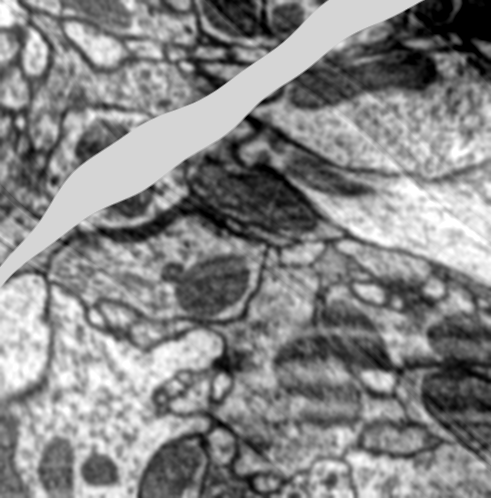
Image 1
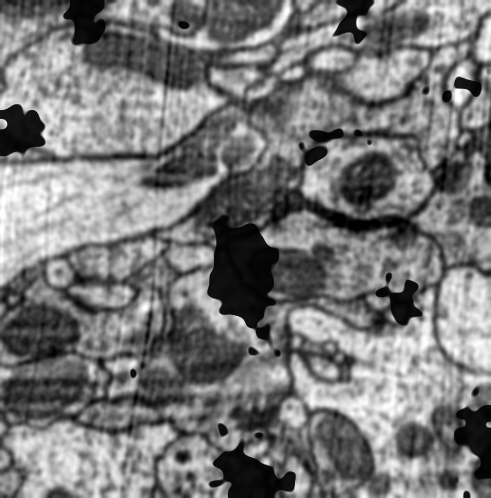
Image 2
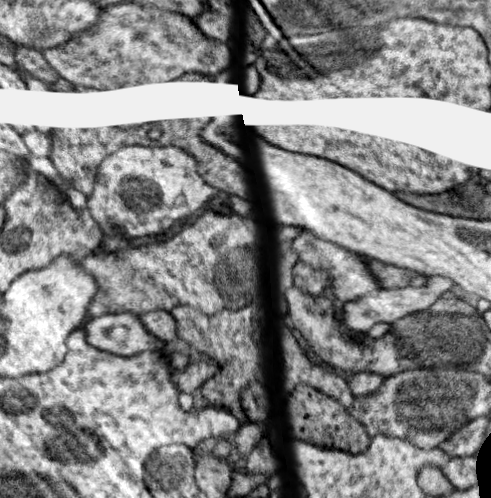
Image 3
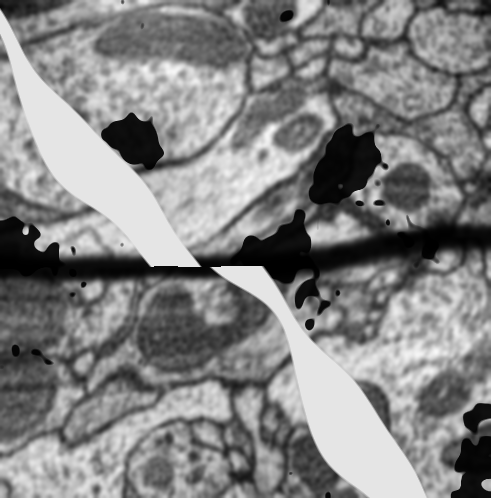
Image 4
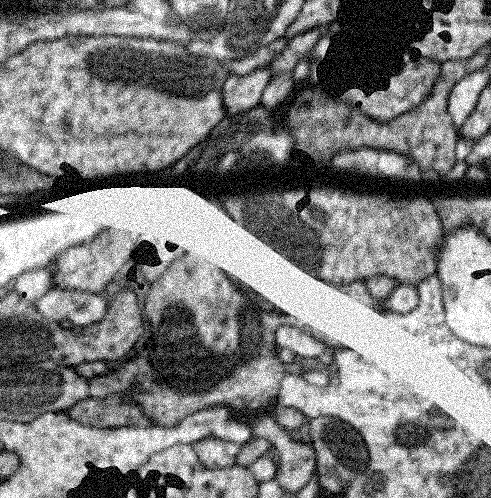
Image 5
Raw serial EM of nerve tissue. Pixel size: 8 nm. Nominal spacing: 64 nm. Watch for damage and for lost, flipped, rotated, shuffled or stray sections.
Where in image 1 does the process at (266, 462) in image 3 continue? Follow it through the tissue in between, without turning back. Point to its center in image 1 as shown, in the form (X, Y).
(265, 484)

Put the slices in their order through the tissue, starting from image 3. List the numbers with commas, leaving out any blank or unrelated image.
3, 4, 5, 2, 1

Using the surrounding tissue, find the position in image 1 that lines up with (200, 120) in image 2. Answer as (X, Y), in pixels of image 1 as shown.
(294, 133)

